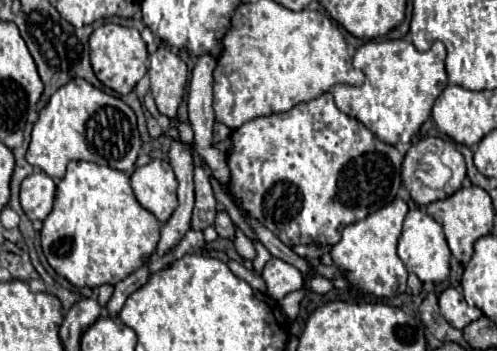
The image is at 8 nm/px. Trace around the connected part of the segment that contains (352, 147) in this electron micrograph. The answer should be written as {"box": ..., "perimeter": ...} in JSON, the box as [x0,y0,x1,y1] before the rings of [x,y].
{"box":[222,93,402,247],"perimeter":[[[322,93],[312,101],[302,101],[290,111],[256,117],[230,133],[230,151],[226,157],[230,169],[230,183],[222,185],[224,191],[236,201],[238,209],[260,221],[288,247],[294,245],[336,245],[346,225],[364,219],[366,215],[388,205],[402,183],[402,153],[380,141],[358,119],[342,113],[332,93]]]}

